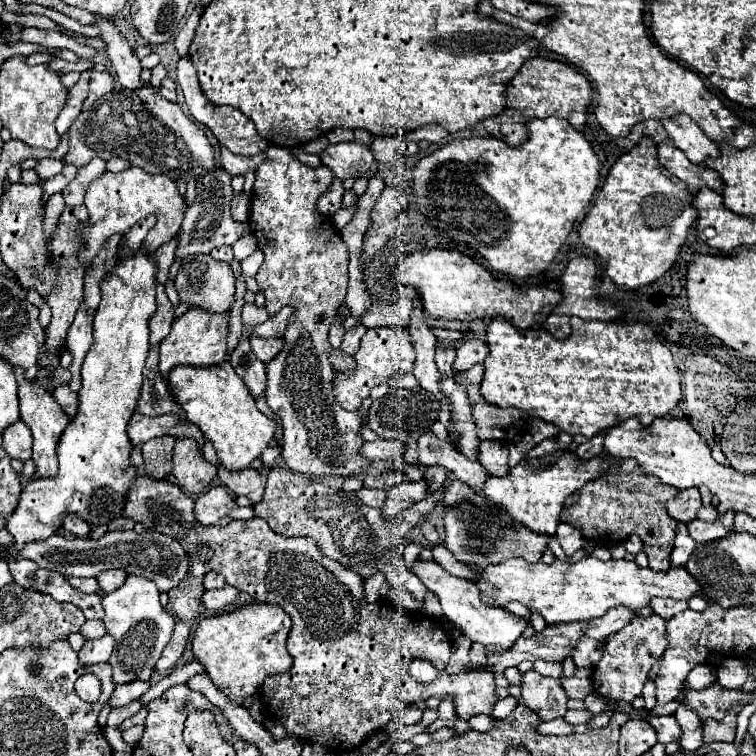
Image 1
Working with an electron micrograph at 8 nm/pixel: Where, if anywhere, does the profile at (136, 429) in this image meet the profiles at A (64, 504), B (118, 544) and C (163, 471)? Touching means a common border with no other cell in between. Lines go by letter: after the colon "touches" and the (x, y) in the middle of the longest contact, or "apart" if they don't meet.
A: touches (126, 429)
B: apart
C: touches (158, 436)

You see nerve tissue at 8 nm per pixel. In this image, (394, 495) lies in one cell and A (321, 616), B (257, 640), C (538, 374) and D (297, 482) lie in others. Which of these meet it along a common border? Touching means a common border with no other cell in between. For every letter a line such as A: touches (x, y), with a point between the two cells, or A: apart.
A: apart
B: apart
C: apart
D: touches (401, 510)

